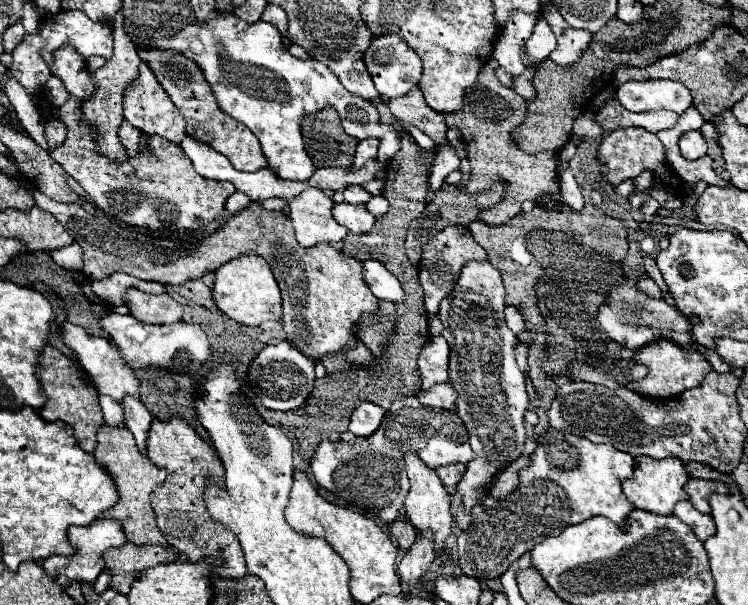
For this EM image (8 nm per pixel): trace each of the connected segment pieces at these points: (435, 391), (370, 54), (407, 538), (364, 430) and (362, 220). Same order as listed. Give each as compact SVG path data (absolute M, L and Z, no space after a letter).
M435 384L429 390L417 390L415 396L419 398L419 402L423 406L429 408L455 408L455 390L451 388L451 384Z
M399 36L373 38L369 48L363 54L363 62L367 66L367 72L371 74L371 80L377 88L377 92L387 98L407 94L413 86L419 84L419 74L423 70L419 56L415 52L411 52L411 48L407 48L407 44L403 44L403 40L399 40Z
M399 514L399 516L389 524L389 530L391 530L391 534L393 534L393 538L395 538L395 542L399 544L401 550L407 550L407 548L413 544L415 534L417 534L415 526L413 526L403 514Z
M361 402L355 406L353 414L351 414L351 424L349 424L349 430L355 434L355 436L371 436L381 420L385 416L385 410L373 402Z
M347 202L333 206L333 218L355 234L371 232L375 222L375 216L363 204L347 204Z

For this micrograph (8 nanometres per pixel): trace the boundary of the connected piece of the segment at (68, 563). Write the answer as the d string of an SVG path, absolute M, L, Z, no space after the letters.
M111 518L111 520L93 520L89 526L71 526L69 528L69 542L75 546L75 554L73 556L49 556L47 560L43 560L43 568L45 572L51 576L51 578L57 578L59 574L65 574L67 578L71 580L77 580L77 582L87 582L87 584L93 584L97 580L97 576L105 570L105 560L103 560L103 552L107 548L113 548L113 546L119 546L127 540L121 524Z

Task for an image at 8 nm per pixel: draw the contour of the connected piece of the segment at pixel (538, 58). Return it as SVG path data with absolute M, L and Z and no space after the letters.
M539 16L535 30L533 30L533 36L525 44L525 50L527 50L525 54L527 54L529 66L543 62L555 50L555 36L553 36L551 28L547 28L547 22L543 20L543 16Z

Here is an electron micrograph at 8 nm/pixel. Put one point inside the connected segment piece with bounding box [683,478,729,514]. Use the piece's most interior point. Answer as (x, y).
(698, 490)

